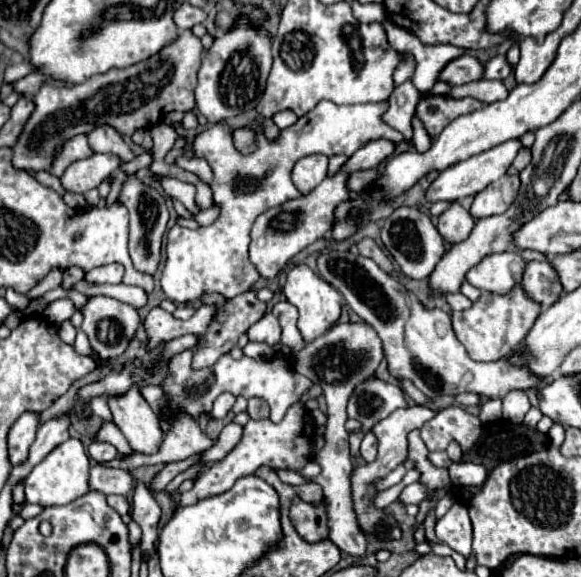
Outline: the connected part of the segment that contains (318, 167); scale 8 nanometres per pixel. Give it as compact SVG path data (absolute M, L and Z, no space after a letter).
M315 154L301 158L293 168L293 184L301 194L311 192L327 176L327 156Z

